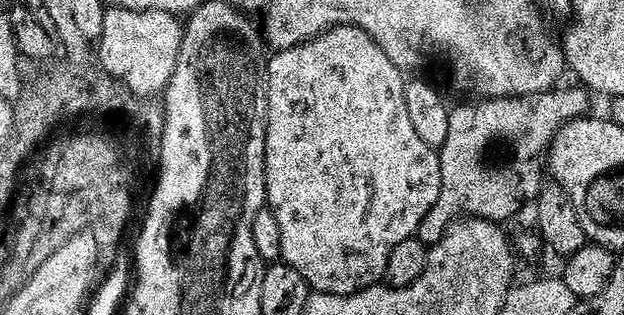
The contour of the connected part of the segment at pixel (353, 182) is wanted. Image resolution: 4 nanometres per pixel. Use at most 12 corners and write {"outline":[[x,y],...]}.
{"outline":[[354,26],[268,61],[266,204],[317,293],[438,202],[405,73]]}

